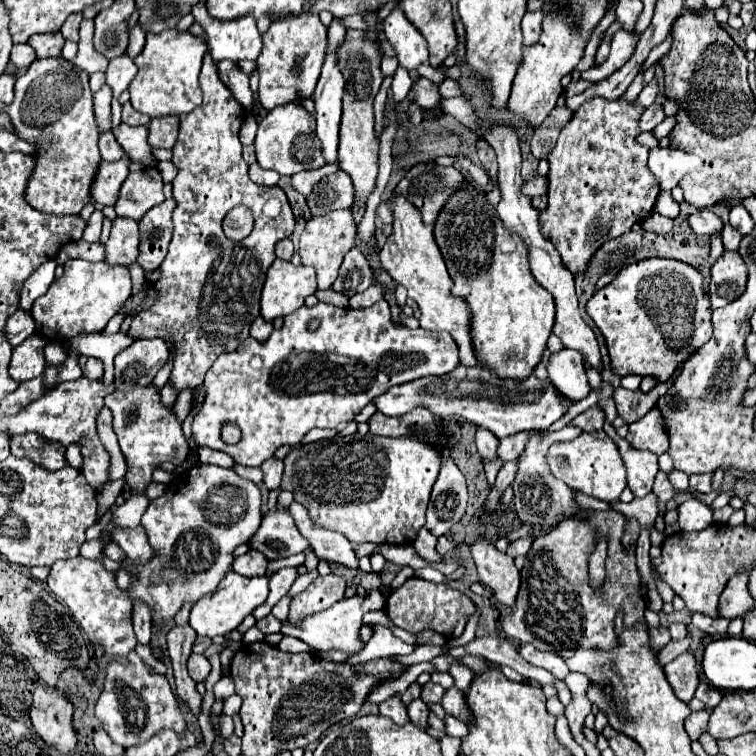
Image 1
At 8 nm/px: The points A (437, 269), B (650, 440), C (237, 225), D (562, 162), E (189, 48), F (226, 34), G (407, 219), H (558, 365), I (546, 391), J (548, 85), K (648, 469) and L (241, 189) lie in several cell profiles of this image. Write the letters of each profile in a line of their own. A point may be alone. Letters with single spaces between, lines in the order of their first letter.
A G
B
C
D
E
F
H
I
J
K
L

